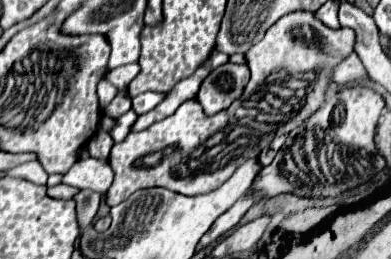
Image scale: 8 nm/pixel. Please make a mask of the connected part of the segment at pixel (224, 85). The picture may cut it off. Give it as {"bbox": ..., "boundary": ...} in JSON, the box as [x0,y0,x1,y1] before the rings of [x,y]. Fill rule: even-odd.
{"bbox":[197,63,249,115],"boundary":[[[225,63],[225,65],[213,69],[205,77],[205,81],[201,83],[201,89],[197,93],[197,101],[201,103],[201,107],[207,115],[215,115],[215,113],[227,109],[235,99],[241,97],[247,81],[249,81],[247,65]]]}

